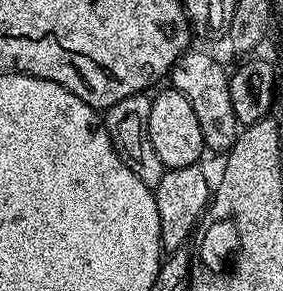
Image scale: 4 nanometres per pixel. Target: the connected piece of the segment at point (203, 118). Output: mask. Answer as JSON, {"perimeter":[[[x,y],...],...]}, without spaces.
{"perimeter":[[[189,49],[173,65],[170,71],[171,89],[182,92],[186,100],[190,100],[190,108],[194,108],[194,116],[198,116],[198,124],[202,128],[205,147],[209,151],[226,152],[234,144],[238,133],[238,123],[234,116],[234,104],[230,104],[230,88],[228,87],[229,71],[212,54],[204,50]]]}

